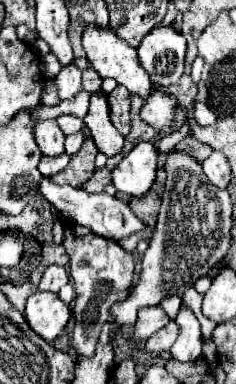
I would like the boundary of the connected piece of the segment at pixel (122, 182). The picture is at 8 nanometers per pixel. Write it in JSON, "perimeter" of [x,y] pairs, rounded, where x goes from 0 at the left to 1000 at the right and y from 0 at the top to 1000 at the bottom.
{"perimeter":[[[593,370],[559,385],[551,401],[475,448],[475,479],[500,500],[551,510],[610,510],[661,469],[669,438],[669,391],[653,370]]]}

